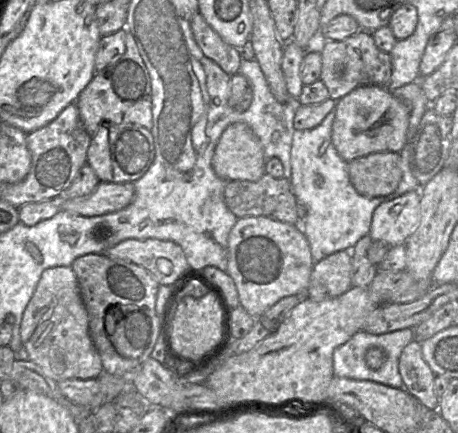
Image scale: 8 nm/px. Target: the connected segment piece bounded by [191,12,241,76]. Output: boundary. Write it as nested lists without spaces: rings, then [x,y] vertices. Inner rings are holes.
[[[196,12],[192,17],[191,30],[205,56],[231,76],[239,72],[241,61],[239,52],[212,29],[200,12]]]

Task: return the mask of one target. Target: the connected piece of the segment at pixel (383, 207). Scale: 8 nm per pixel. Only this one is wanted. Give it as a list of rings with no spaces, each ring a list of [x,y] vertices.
[[[420,191],[407,192],[380,204],[373,213],[369,236],[391,247],[404,244],[420,220]]]

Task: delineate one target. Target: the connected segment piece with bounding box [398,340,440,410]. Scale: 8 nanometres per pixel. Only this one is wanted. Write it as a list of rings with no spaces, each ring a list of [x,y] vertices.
[[[413,340],[402,351],[399,372],[408,391],[431,410],[439,409],[439,397],[434,391],[435,374],[423,358],[421,342]]]

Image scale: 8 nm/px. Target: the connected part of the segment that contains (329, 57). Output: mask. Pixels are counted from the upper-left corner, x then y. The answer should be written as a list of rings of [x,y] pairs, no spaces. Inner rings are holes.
[[[360,30],[344,40],[323,40],[313,47],[316,47],[321,54],[320,80],[325,84],[329,98],[332,100],[338,101],[356,87],[362,85],[386,86],[391,78],[390,55],[376,46],[372,32]]]

